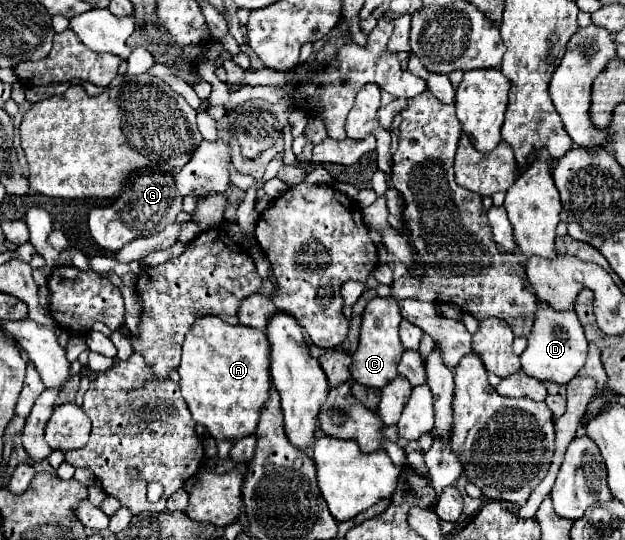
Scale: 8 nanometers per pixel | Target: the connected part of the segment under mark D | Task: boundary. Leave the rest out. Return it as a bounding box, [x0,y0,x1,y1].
[521,302,587,384]

